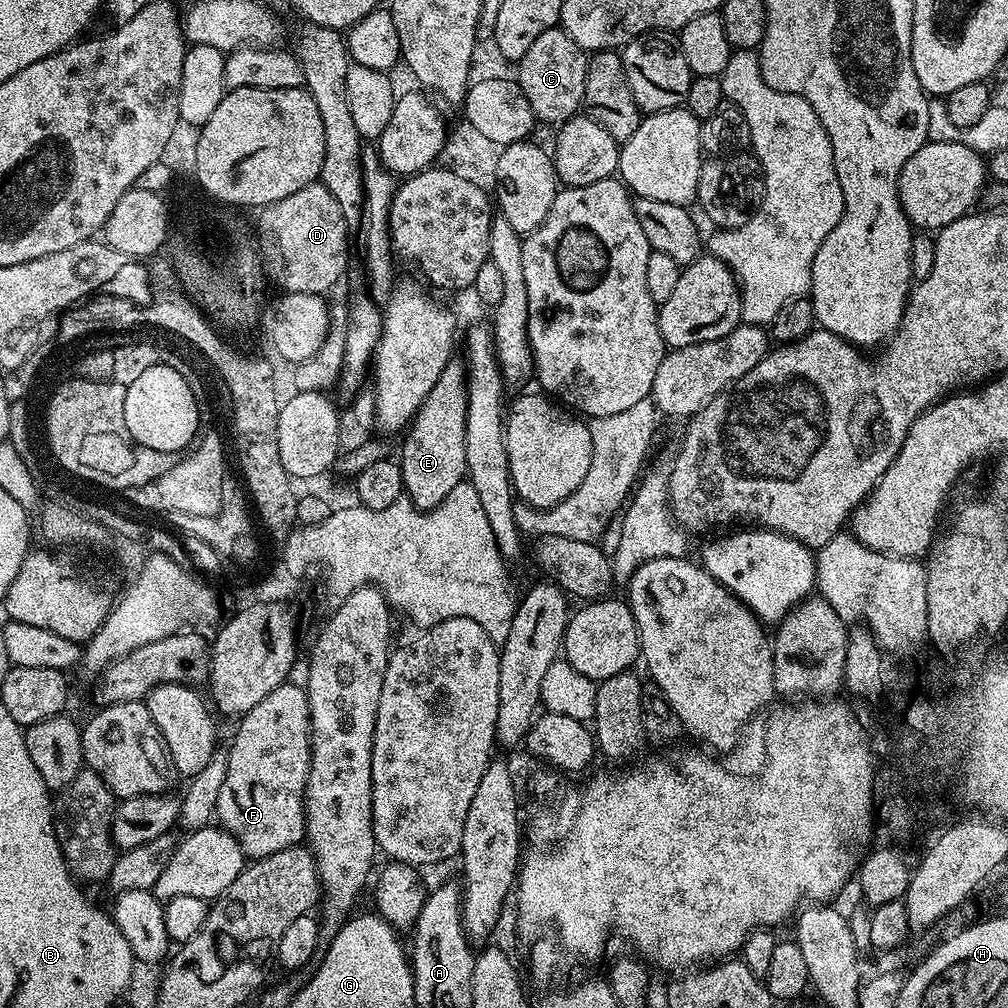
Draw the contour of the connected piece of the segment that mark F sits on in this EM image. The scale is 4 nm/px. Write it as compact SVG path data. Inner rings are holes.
M285 682L270 690L258 706L239 717L232 745L226 748L228 765L226 780L218 793L215 819L219 827L229 832L240 844L245 857L261 860L278 850L297 847L305 839L304 834L304 791L310 774L312 757L312 723L308 693L293 682Z

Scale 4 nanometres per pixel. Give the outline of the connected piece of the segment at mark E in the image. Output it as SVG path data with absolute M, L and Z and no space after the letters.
M453 358L446 362L446 370L438 374L434 390L426 394L422 406L412 419L404 445L400 448L398 463L407 499L421 512L437 508L454 490L465 483L466 466L466 410L468 409L468 370L465 361Z

